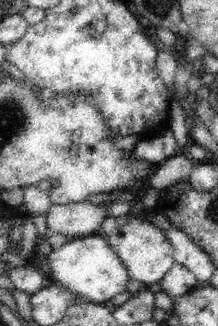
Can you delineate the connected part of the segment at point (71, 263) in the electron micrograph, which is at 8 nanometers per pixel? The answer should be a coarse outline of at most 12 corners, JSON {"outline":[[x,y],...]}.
{"outline":[[102,234],[47,255],[48,280],[109,304],[130,276]]}

